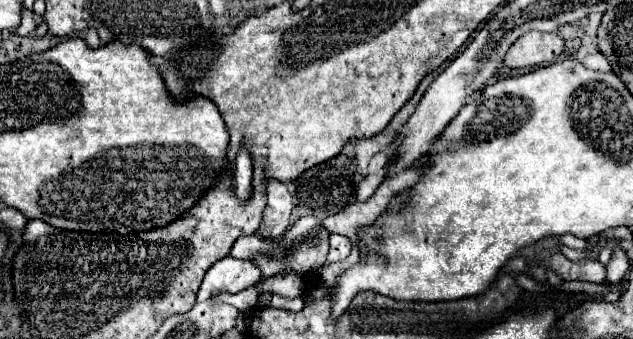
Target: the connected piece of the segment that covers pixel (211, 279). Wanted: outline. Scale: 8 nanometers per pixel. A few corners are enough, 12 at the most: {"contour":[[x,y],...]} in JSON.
{"contour":[[226,256],[208,268],[198,300],[254,286],[260,268]]}

